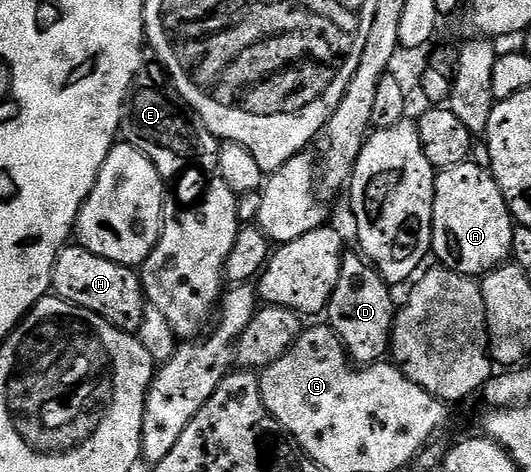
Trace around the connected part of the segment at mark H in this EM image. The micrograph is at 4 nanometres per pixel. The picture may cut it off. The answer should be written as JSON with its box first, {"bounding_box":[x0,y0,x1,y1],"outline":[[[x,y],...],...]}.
{"bounding_box":[51,246,146,333],"outline":[[[66,246],[54,262],[51,291],[66,302],[90,310],[123,332],[139,333],[146,307],[144,283],[136,268],[127,268],[118,262],[98,258],[82,246]]]}

